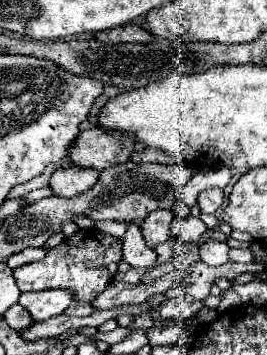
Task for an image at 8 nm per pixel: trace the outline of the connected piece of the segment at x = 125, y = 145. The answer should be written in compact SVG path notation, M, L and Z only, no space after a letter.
M95 125L77 137L71 159L73 159L73 165L79 165L79 167L107 169L117 163L129 161L135 149L135 143L137 141L133 139L133 135L105 131L103 127Z

